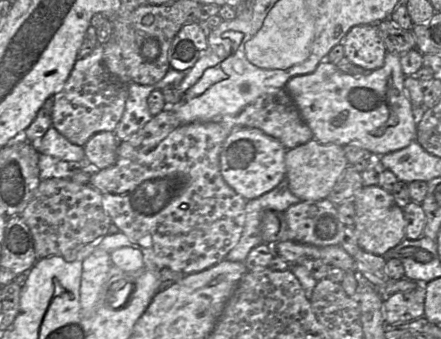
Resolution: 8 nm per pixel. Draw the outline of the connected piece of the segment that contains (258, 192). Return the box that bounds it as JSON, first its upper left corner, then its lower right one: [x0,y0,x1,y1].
[220,128,285,200]

